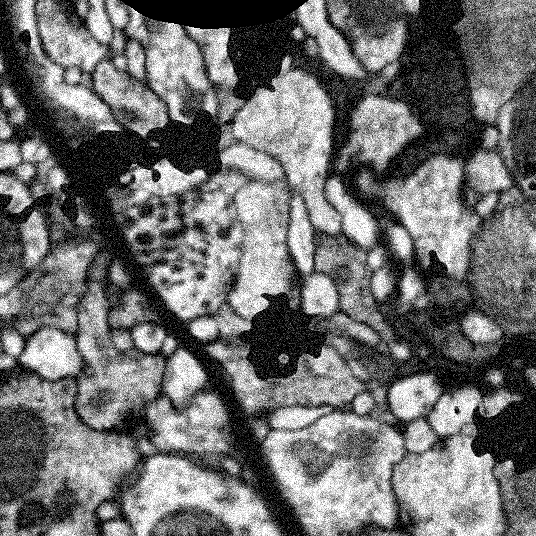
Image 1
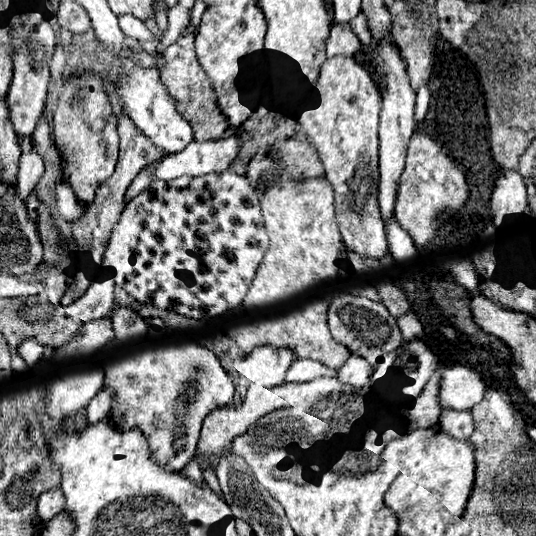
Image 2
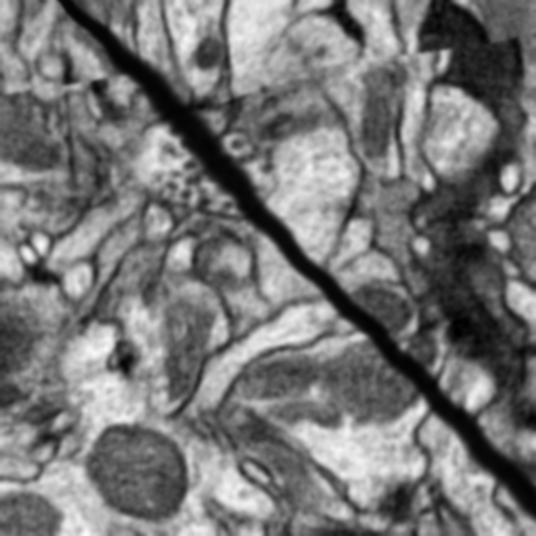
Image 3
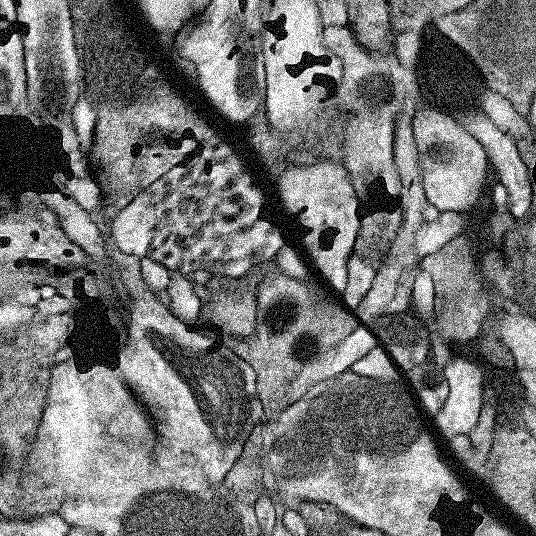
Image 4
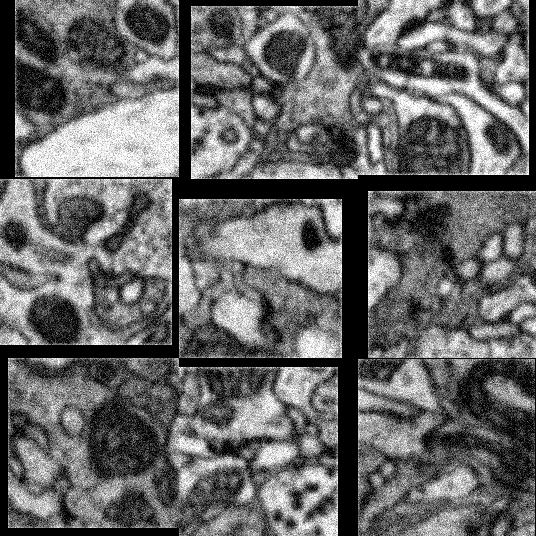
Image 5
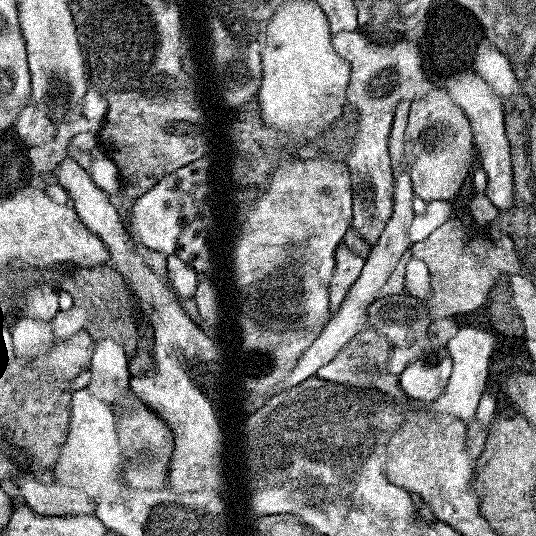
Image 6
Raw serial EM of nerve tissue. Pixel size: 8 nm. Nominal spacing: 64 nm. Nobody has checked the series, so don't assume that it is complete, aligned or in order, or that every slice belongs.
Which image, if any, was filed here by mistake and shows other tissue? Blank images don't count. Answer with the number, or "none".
5

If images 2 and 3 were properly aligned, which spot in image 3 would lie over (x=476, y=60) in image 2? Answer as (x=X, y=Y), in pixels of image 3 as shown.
(x=482, y=18)

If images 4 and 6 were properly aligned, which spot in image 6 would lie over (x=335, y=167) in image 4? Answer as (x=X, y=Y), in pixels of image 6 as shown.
(x=334, y=161)

